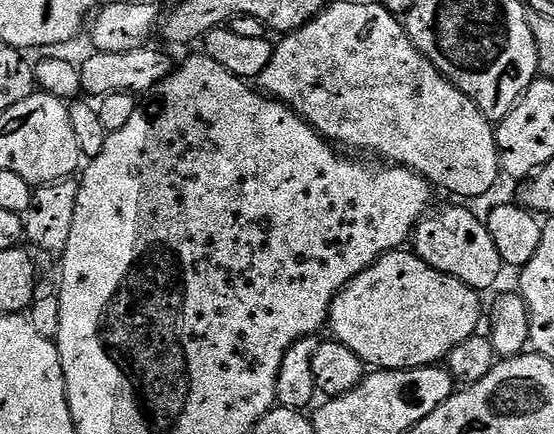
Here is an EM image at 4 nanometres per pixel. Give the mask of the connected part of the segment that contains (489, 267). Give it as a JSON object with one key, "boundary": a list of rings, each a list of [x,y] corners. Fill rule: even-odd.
{"boundary":[[[443,207],[434,211],[424,215],[415,226],[414,254],[421,261],[433,265],[433,269],[449,273],[457,277],[457,281],[465,281],[465,285],[474,291],[486,293],[498,281],[499,274],[505,271],[501,253],[497,253],[497,245],[493,245],[493,237],[489,237],[486,222],[463,207]]]}

